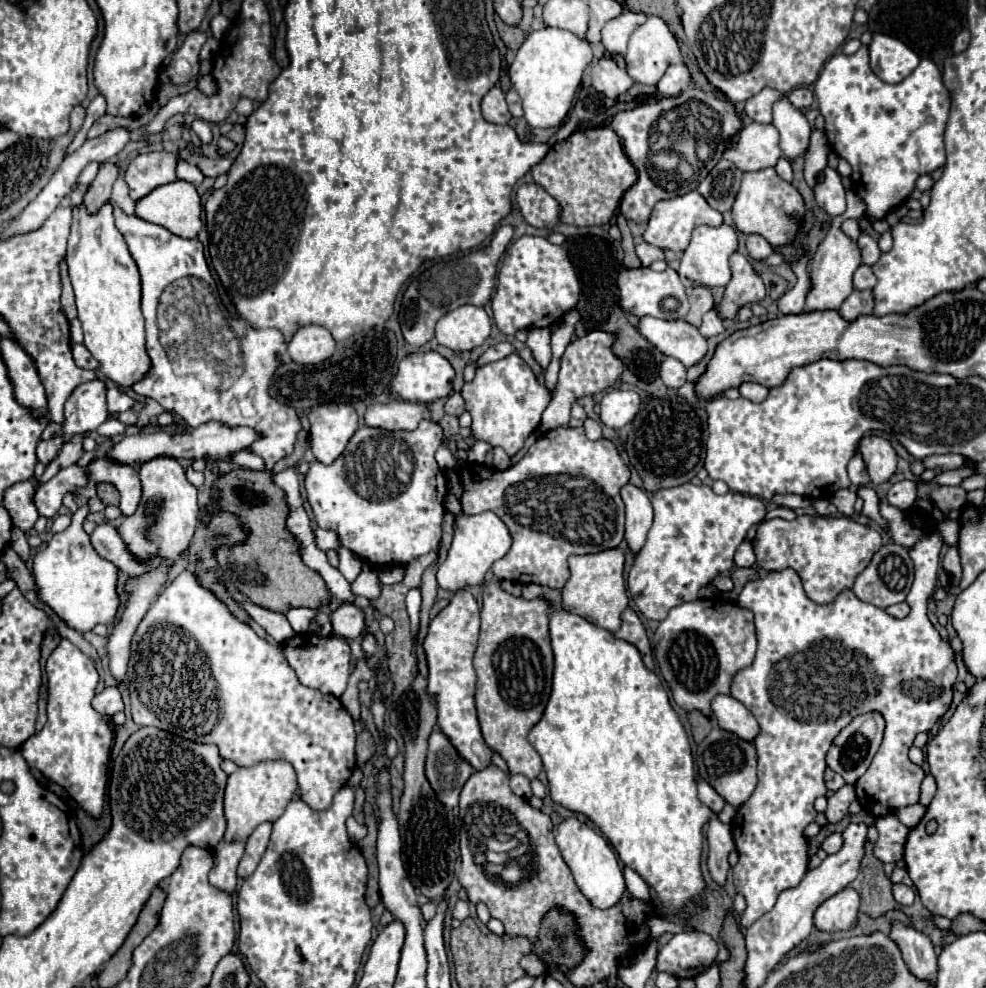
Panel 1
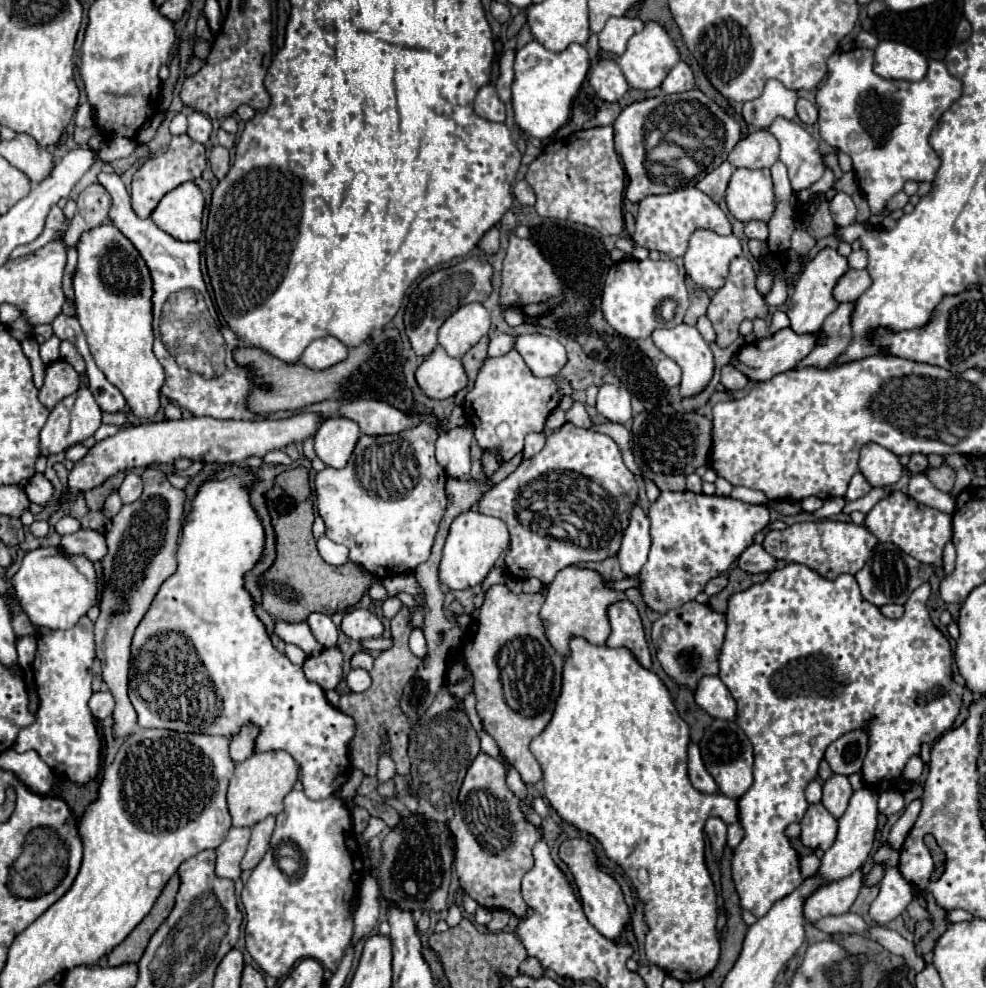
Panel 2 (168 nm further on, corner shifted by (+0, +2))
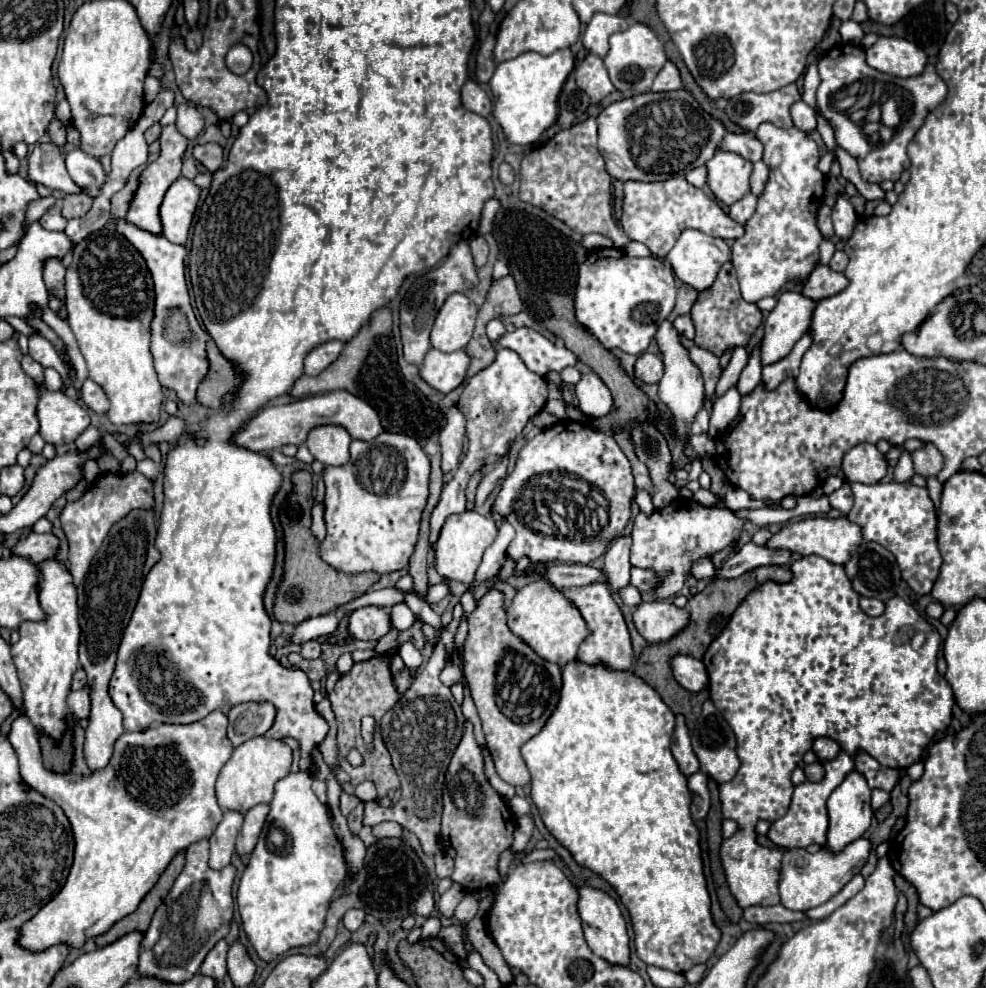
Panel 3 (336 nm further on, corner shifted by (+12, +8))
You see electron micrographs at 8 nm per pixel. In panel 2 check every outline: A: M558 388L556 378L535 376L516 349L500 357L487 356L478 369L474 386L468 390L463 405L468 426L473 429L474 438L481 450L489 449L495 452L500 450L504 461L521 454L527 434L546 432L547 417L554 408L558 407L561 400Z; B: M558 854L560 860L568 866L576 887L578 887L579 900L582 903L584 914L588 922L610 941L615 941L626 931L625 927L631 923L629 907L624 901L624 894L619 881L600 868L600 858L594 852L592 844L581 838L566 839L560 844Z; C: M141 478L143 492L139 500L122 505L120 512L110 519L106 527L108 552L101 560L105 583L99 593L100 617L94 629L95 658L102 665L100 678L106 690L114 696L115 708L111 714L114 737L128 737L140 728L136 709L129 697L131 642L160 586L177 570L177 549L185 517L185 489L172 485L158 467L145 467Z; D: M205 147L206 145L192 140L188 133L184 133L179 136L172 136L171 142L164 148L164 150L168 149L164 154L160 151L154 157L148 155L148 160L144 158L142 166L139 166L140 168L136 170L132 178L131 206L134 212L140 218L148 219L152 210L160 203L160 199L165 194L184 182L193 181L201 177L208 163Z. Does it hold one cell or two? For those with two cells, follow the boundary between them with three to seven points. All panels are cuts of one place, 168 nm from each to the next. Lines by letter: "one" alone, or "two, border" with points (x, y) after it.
A: one
B: one
C: one
D: one

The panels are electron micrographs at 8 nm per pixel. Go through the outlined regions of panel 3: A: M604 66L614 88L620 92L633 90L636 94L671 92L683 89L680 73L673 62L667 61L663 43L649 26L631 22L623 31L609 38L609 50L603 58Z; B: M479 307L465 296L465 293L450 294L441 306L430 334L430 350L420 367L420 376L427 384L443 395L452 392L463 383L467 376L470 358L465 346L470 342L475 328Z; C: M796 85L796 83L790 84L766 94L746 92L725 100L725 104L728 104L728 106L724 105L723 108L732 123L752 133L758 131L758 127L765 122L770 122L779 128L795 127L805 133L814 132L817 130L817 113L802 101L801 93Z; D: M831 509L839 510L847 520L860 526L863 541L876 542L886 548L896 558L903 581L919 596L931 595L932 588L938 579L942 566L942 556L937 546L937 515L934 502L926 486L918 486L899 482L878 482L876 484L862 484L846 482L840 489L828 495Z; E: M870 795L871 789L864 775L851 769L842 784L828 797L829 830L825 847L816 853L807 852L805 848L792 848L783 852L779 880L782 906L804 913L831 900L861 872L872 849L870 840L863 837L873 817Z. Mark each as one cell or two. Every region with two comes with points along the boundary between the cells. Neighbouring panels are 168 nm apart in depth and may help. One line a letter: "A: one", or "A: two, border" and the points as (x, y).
A: two, border (667, 61), (655, 75), (650, 87), (651, 90)
B: two, border (431, 347), (447, 352), (463, 349)
C: two, border (801, 99), (798, 99), (790, 107), (790, 116), (794, 126)
D: two, border (849, 483), (848, 486), (853, 502), (847, 516)
E: two, border (862, 837), (857, 837), (837, 851), (824, 847)

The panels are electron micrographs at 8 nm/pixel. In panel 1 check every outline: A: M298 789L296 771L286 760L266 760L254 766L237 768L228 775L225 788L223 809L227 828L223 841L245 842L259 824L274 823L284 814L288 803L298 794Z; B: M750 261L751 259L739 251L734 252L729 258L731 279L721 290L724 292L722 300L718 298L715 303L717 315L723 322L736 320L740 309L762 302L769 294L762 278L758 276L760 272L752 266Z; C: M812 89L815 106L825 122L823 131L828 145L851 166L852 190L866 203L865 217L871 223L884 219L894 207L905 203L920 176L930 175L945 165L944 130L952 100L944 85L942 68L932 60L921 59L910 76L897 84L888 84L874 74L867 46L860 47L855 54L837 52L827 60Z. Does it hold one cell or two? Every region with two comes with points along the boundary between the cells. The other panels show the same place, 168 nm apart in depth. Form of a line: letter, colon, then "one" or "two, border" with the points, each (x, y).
A: one
B: one
C: one

